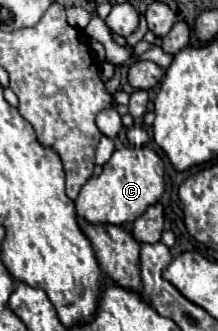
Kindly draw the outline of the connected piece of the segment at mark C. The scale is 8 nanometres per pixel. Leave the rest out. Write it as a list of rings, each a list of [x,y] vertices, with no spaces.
[[[122,147],[122,149],[114,151],[114,155],[104,165],[104,169],[98,177],[90,177],[88,183],[84,183],[84,187],[80,189],[74,203],[76,203],[78,217],[88,223],[92,223],[92,225],[108,223],[108,225],[122,227],[124,223],[134,223],[140,215],[144,215],[144,211],[152,203],[158,203],[162,193],[164,193],[164,161],[162,161],[162,157],[150,147]]]

